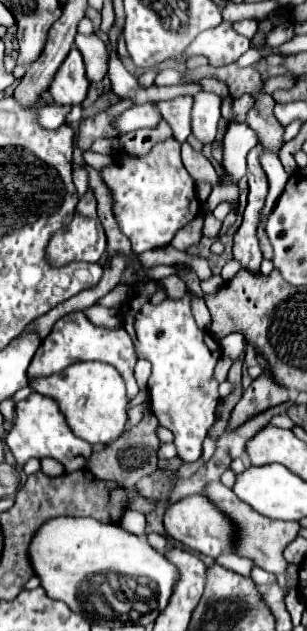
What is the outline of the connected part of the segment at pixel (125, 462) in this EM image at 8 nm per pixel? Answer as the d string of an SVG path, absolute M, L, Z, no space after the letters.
M144 413L142 421L138 425L134 425L132 429L128 429L124 435L120 435L120 439L106 445L104 451L92 453L92 457L86 461L86 467L90 467L90 471L94 473L96 479L114 481L114 483L120 483L122 487L134 487L138 483L138 479L152 473L158 465L156 453L158 453L160 441L156 437L156 427L158 427L156 417L152 413Z

